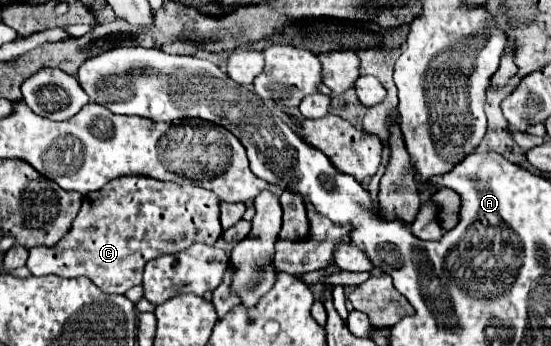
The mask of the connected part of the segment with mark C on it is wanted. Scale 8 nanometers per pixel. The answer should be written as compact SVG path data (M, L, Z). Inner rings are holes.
M122 176L112 180L104 188L84 196L84 202L72 224L72 230L54 246L30 248L26 266L32 274L56 274L64 278L90 278L106 294L126 294L132 286L142 284L142 272L146 262L164 256L178 254L190 248L194 242L216 244L222 234L218 196L202 186L178 186L174 182L160 182L148 176Z

